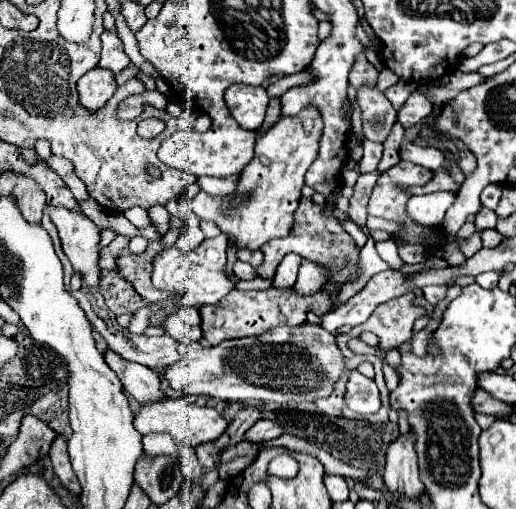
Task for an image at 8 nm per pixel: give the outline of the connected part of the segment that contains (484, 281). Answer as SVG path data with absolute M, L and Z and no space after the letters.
M483 272L475 278L475 282L481 286L481 288L495 288L497 282L499 282L499 272Z

